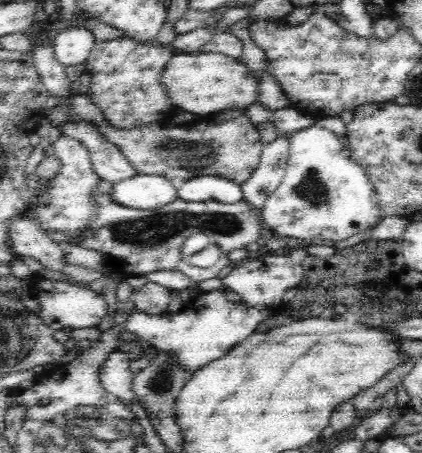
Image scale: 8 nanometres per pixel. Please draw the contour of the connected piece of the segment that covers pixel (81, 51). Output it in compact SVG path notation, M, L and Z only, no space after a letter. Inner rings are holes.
M83 25L60 32L55 38L55 58L62 65L81 64L87 61L96 44L93 33Z

